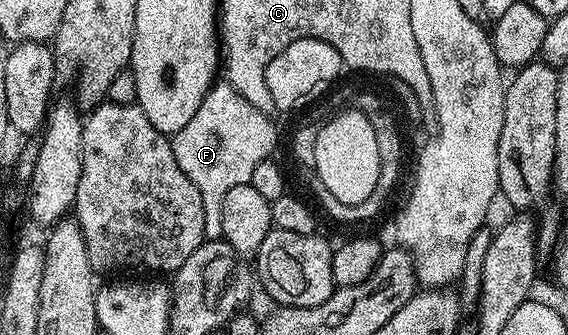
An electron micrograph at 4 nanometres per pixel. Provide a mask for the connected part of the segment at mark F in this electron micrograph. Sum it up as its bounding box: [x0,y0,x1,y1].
[171,79,276,241]

